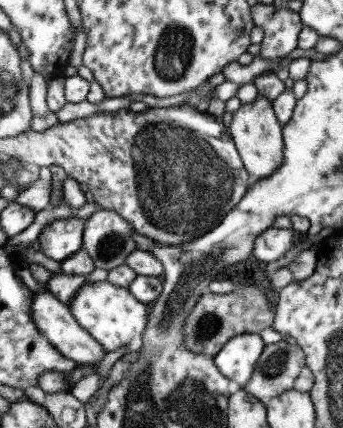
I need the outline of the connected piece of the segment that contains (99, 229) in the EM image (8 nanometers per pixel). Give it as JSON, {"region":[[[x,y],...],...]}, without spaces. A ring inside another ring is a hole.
{"region":[[[98,207],[85,223],[83,247],[90,253],[97,268],[111,271],[127,264],[128,256],[138,250],[138,243],[134,240],[136,232],[136,227],[132,226],[126,217],[122,217],[115,210]]]}

